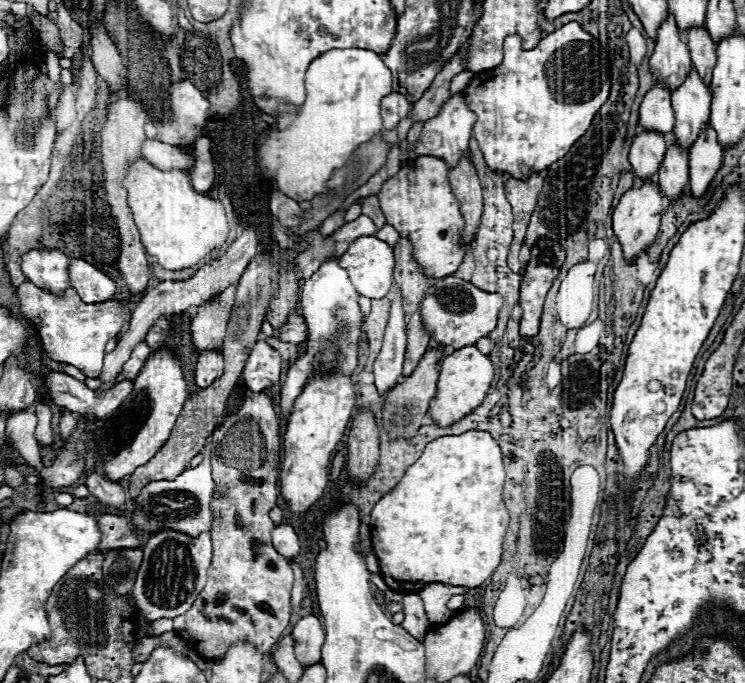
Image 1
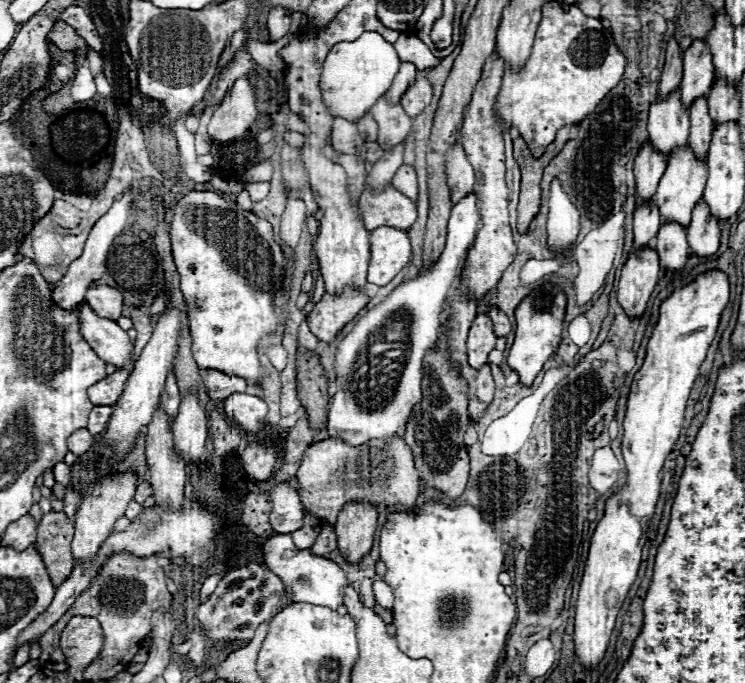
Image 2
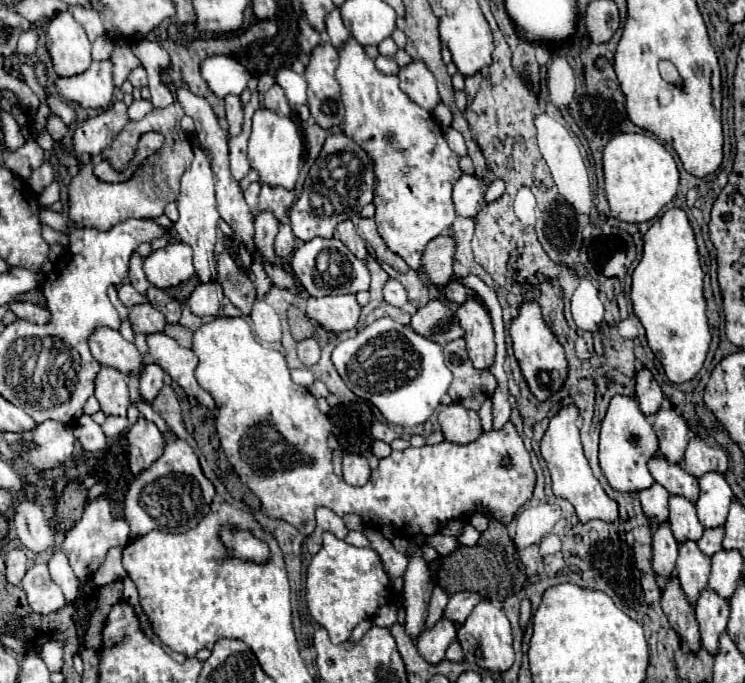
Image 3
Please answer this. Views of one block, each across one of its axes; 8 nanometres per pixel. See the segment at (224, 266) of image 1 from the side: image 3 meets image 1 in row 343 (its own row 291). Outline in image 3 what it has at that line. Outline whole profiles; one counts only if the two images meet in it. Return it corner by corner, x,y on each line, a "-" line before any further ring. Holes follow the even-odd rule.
124,282
124,284
118,286
118,298
120,298
128,308
132,308
134,304
142,304
142,302
146,302
146,296
140,294
130,282

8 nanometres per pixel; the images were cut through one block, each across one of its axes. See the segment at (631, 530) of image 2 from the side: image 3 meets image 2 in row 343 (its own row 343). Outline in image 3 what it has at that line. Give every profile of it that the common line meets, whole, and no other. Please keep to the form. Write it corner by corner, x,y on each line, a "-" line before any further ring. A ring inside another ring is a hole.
682,208
668,210
644,234
644,254
632,274
634,314
642,322
648,346
658,356
670,382
692,380
708,354
712,334
706,318
704,272
690,220

